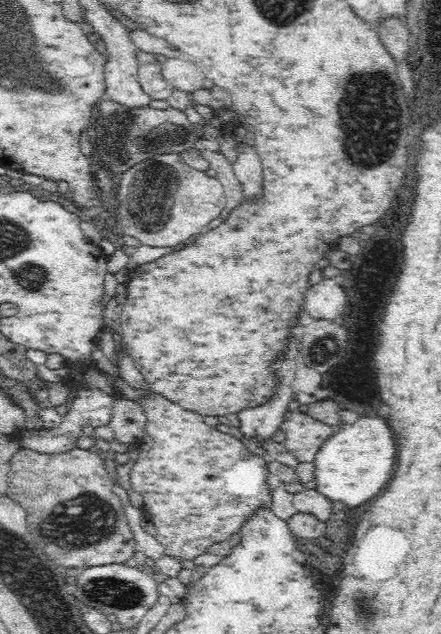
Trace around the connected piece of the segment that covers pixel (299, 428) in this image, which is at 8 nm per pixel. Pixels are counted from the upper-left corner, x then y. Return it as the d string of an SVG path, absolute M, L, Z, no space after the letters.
M298 410L286 412L280 429L284 432L283 446L299 463L315 462L316 451L320 450L320 446L322 446L331 435L340 430L339 426L336 424L326 424Z

